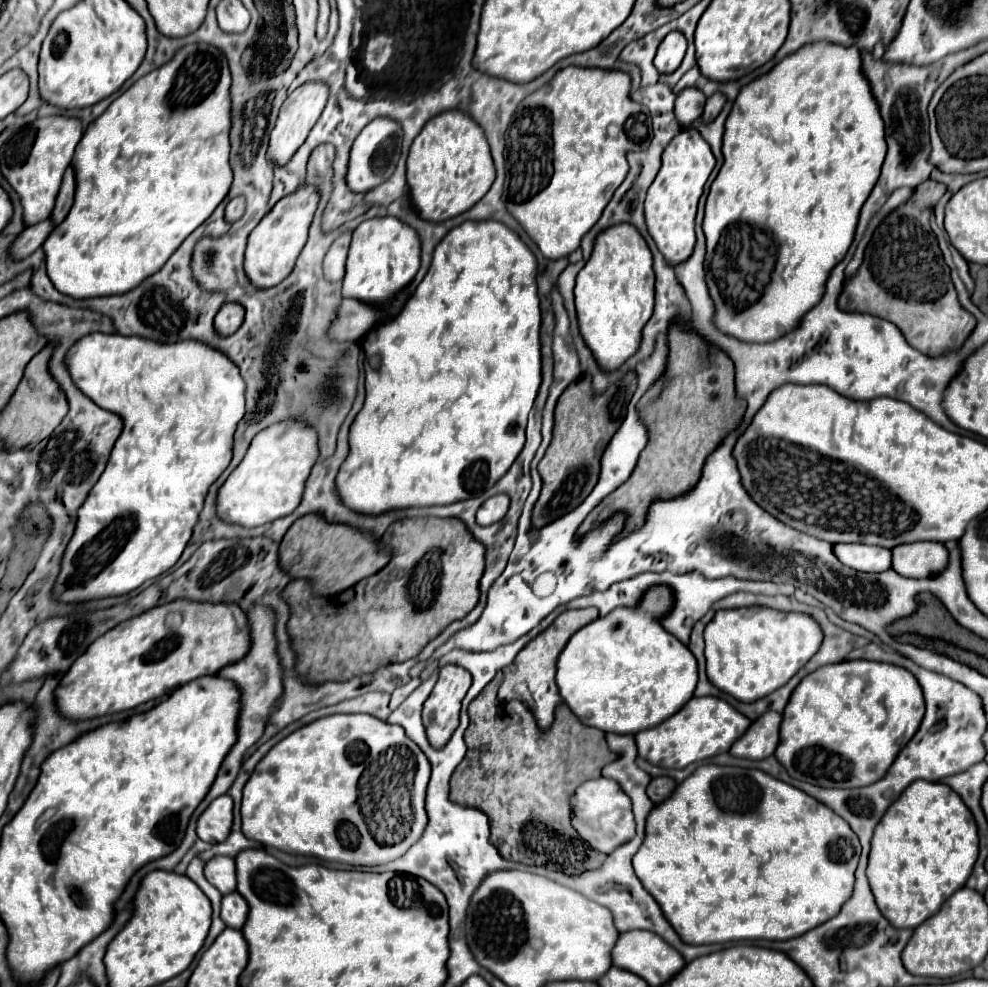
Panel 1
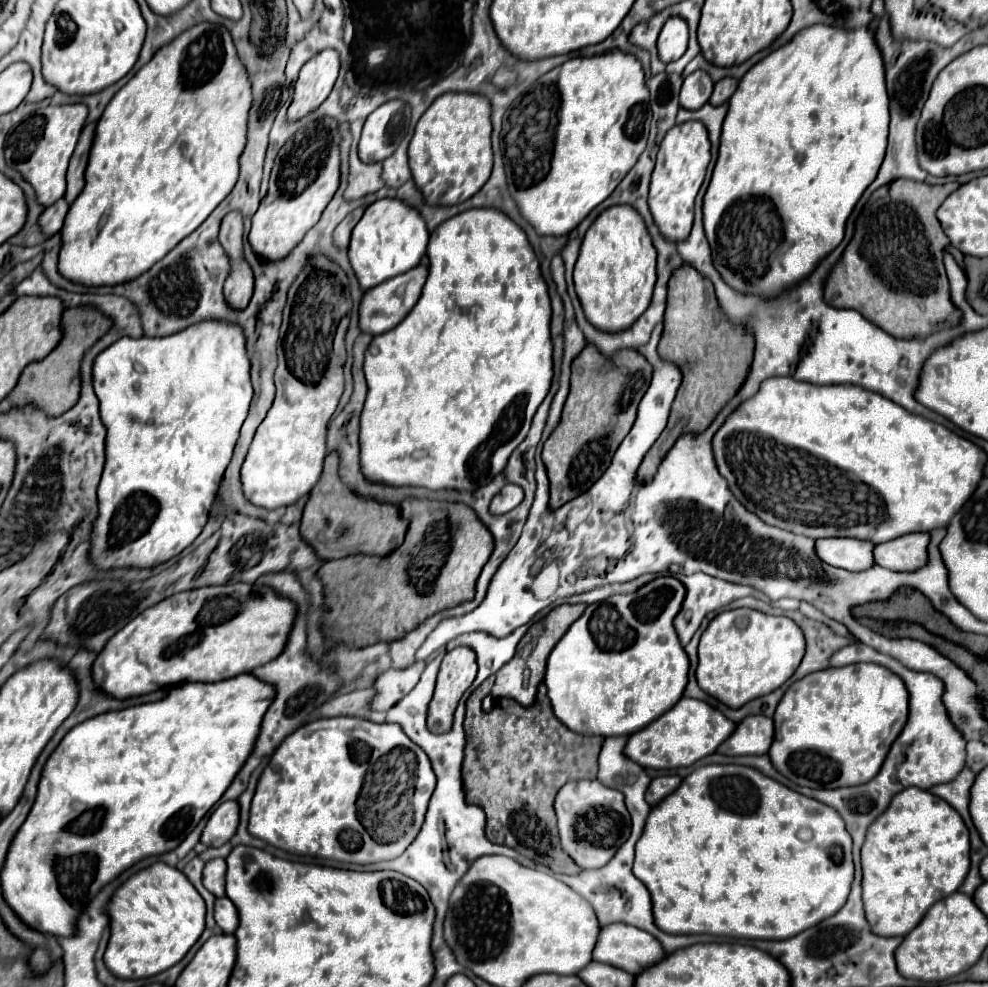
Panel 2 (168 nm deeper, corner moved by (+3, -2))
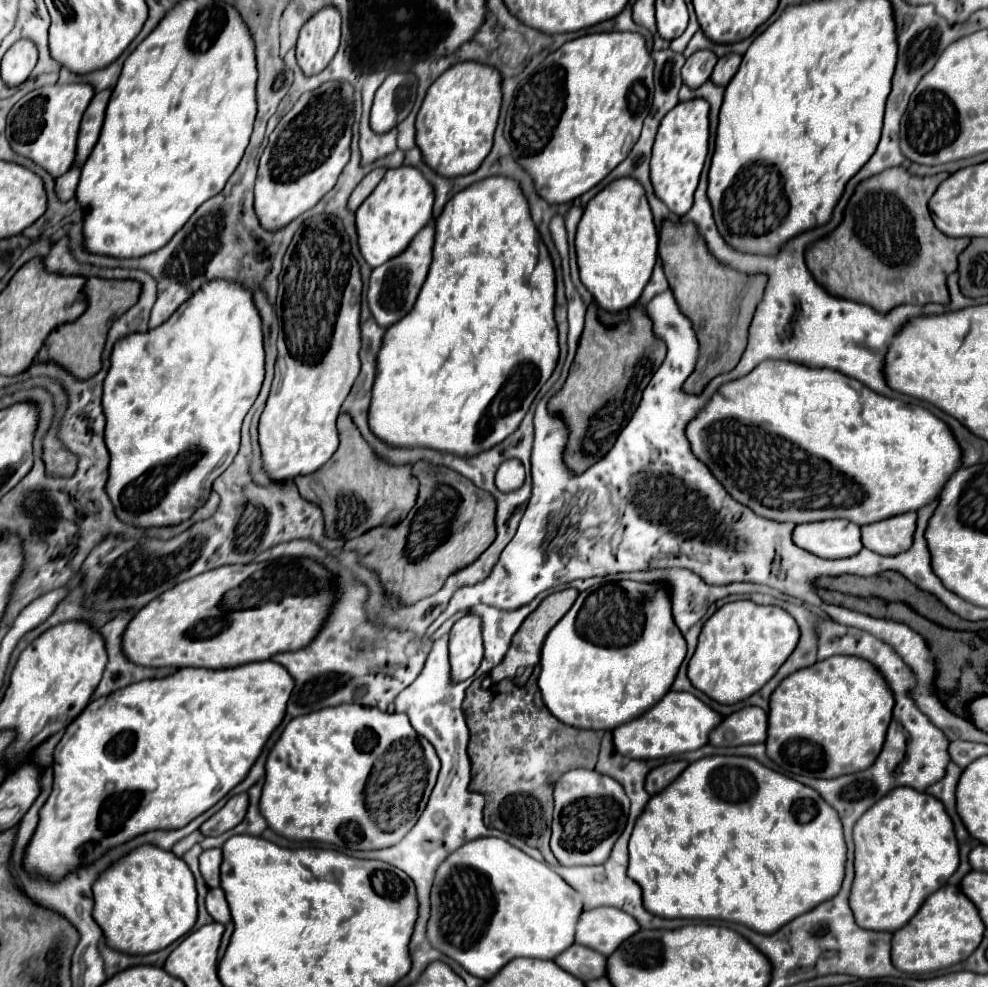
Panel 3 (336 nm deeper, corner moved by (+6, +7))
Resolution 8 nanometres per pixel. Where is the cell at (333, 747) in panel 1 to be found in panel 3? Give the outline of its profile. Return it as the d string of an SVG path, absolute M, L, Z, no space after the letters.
M340 704L292 718L268 754L266 780L260 796L260 814L266 818L270 830L296 842L316 840L344 850L378 850L398 844L414 826L414 820L402 824L394 832L382 832L370 814L364 816L364 789L374 760L380 758L392 742L414 736L416 732L412 730L406 714L390 714L358 704Z

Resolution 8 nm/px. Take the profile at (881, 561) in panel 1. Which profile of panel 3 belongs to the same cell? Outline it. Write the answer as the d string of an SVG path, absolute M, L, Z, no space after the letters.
M824 520L794 528L796 546L820 558L850 558L862 550L860 526L848 520Z

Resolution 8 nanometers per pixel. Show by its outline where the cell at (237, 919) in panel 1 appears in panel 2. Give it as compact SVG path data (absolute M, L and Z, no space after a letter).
M221 897L215 901L215 921L223 929L223 933L227 933L227 935L235 933L235 929L239 925L239 915L237 915L237 909L231 903L231 899Z

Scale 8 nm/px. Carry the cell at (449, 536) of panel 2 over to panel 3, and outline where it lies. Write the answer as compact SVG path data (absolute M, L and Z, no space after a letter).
M426 462L414 464L412 472L420 482L420 494L418 494L416 506L406 516L406 520L402 520L392 528L384 528L384 526L374 528L364 536L358 536L344 544L344 550L358 552L358 562L362 566L378 574L386 596L398 596L404 606L416 604L418 600L436 594L444 586L444 580L450 574L476 562L476 558L480 558L480 554L496 538L496 526L494 526L496 502L492 496L488 496L488 492L476 488L468 478L460 476L458 472L452 472L448 468L434 468Z

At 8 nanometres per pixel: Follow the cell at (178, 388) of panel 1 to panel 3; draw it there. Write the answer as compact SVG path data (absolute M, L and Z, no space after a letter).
M216 280L212 284L204 284L188 304L182 304L180 310L176 310L176 316L168 320L168 324L162 324L160 328L148 330L148 332L134 332L124 338L120 338L112 352L110 352L110 370L104 378L104 394L102 394L102 410L106 416L106 446L110 452L110 468L108 468L108 482L106 482L106 494L110 502L114 504L114 514L118 520L132 524L132 526L176 526L184 520L190 520L190 516L204 506L212 492L212 482L232 464L238 446L240 446L240 426L254 404L260 386L264 380L264 346L262 346L262 328L260 328L260 316L256 312L256 306L252 302L252 294L244 292L240 284L226 284L226 280Z

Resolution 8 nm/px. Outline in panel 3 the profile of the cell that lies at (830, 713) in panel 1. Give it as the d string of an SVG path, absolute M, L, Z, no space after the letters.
M832 656L784 678L770 696L768 756L786 772L838 778L870 768L878 758L892 720L894 694L872 662Z

